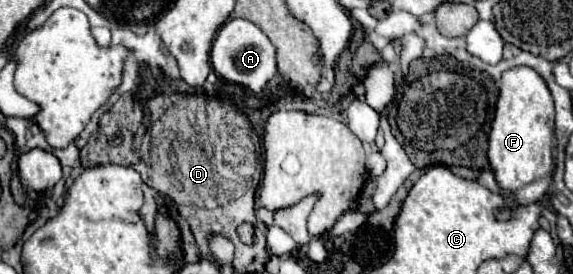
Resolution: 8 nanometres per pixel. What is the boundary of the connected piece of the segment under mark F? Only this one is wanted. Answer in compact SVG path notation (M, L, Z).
M525 66L503 72L487 158L499 188L509 192L513 206L537 204L547 196L555 170L555 152L555 108L545 80Z

